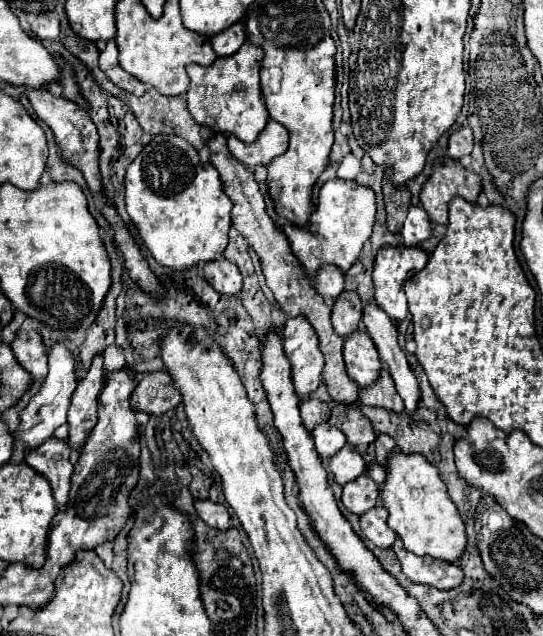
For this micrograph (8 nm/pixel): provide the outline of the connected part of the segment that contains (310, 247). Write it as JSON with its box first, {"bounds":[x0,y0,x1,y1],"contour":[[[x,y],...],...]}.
{"bounds":[282,179,376,277],"contour":[[[332,179],[322,185],[318,205],[310,217],[310,223],[316,225],[316,234],[310,233],[306,227],[296,227],[292,223],[286,223],[282,229],[290,241],[292,253],[298,257],[308,277],[314,277],[318,267],[324,264],[334,264],[340,271],[346,273],[358,261],[362,245],[372,235],[374,215],[376,201],[374,193],[368,187],[362,187],[356,181]]]}

